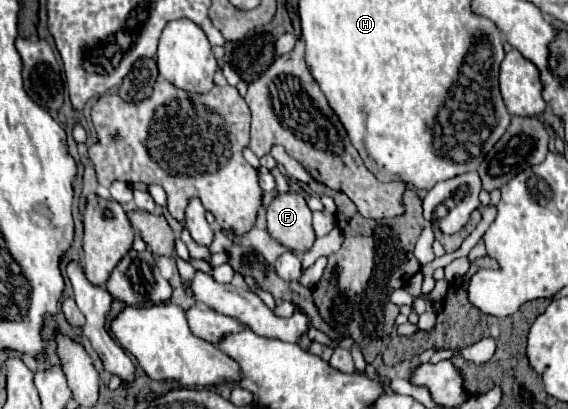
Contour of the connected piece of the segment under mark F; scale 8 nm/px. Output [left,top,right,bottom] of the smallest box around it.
[267,192,315,252]

